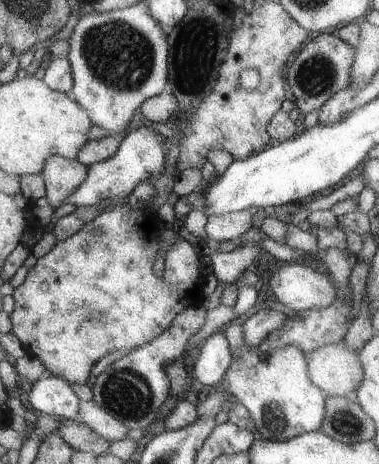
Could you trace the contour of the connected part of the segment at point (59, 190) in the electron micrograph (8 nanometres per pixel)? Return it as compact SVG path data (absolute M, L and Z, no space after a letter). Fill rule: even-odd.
M51 156L45 170L41 172L47 182L47 198L55 208L71 202L69 198L87 182L89 166L79 160L63 156Z

